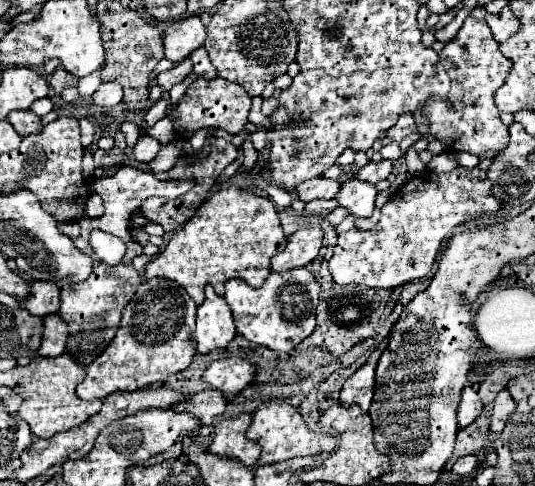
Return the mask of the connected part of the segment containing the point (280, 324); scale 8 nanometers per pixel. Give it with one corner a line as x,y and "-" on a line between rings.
290,269
286,273
270,273
266,283
258,289
250,287
242,279
230,279
226,283
226,295
238,333
262,347
274,351
290,351
304,341
316,327
316,305
320,285
308,269

